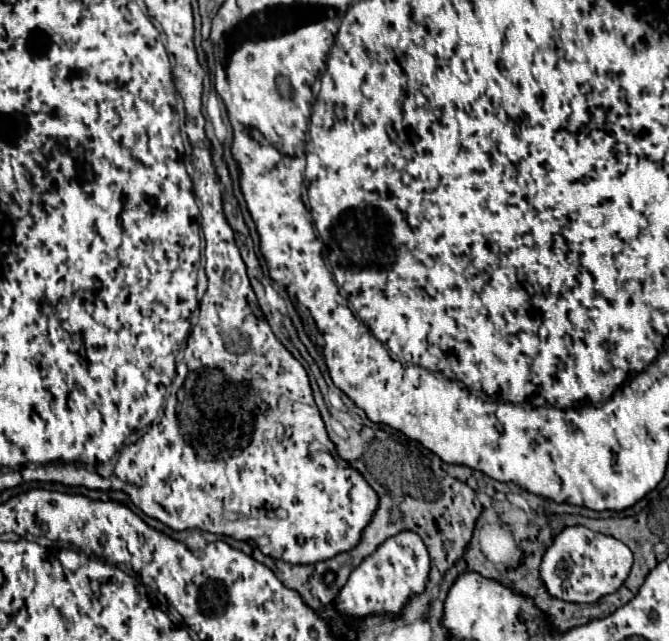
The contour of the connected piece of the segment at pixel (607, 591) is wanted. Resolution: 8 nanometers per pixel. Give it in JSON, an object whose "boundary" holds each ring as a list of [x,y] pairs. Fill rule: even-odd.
{"boundary":[[[577,525],[565,527],[553,539],[553,545],[543,555],[541,577],[545,581],[547,591],[557,599],[573,603],[597,603],[601,597],[615,593],[623,585],[629,575],[631,563],[633,555],[625,543]],[[585,573],[591,575],[585,577]]]}

